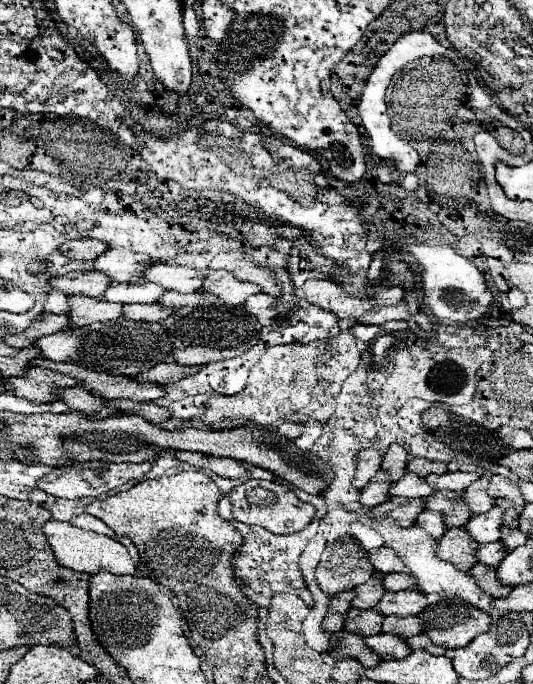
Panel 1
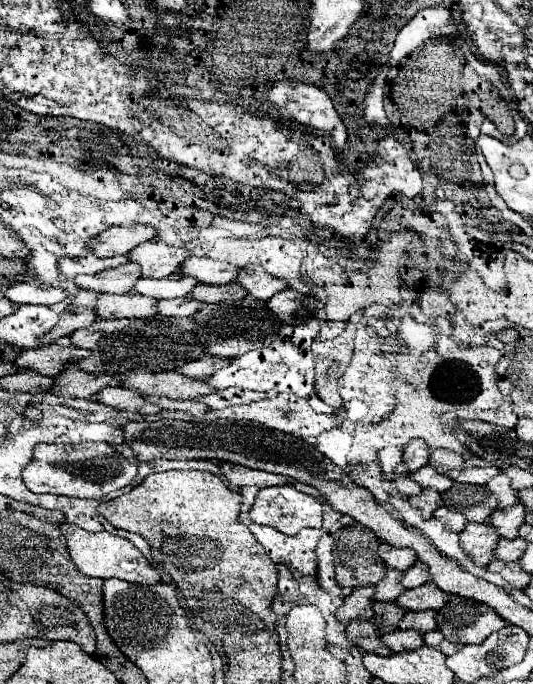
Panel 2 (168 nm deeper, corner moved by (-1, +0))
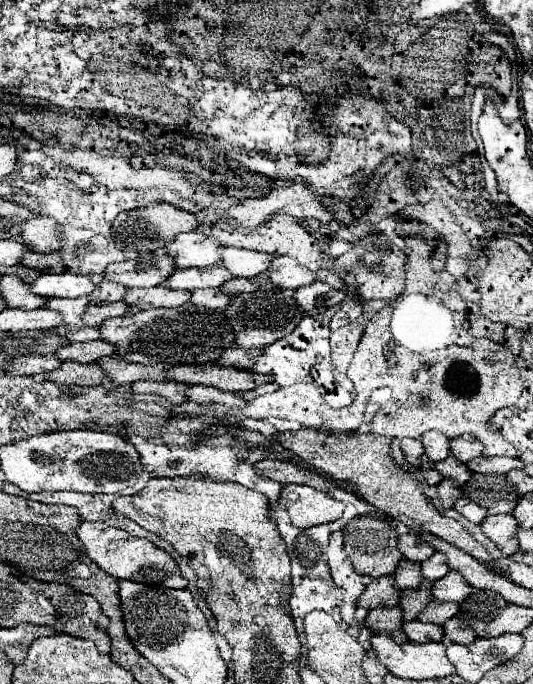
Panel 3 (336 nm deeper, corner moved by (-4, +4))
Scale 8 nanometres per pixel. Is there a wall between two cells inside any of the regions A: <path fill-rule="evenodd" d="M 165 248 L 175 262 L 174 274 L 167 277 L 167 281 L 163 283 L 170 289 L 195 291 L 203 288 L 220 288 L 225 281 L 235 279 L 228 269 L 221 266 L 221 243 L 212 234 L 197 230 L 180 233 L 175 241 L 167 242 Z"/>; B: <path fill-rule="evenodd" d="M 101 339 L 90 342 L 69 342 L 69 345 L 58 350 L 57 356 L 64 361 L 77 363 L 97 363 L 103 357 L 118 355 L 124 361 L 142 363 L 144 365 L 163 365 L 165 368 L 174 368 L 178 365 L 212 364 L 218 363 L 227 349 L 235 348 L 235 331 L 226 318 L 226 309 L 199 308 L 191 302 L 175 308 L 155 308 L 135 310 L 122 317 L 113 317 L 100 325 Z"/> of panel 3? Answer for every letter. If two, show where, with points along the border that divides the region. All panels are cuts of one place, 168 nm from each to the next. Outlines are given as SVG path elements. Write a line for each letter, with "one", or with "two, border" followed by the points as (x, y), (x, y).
A: two, border (220, 265), (185, 267), (175, 270)
B: two, border (101, 339), (113, 344), (117, 348), (115, 353)

